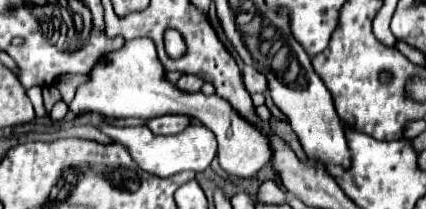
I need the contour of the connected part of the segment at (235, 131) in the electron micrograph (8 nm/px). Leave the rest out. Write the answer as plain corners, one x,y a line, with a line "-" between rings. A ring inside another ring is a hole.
148,37
126,41
118,51
112,51
102,57
90,71
88,81
82,83
76,91
70,111
82,113
100,113
106,117
142,117
152,119
168,113
190,115
204,123
218,139
218,159
220,167
230,175
254,177
270,159
272,147
268,135
256,127
252,121
244,119
226,99
220,95
204,95
202,91
188,93
176,87
166,79
166,71
158,59
154,41

